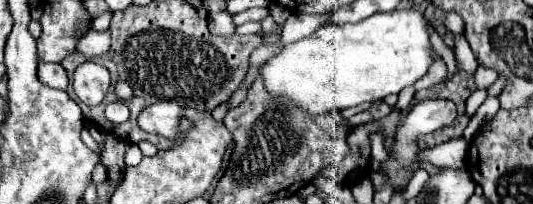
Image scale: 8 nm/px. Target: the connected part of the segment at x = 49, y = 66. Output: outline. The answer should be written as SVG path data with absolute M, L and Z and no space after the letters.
M39 63L37 67L39 81L53 89L67 89L67 73L59 63Z

